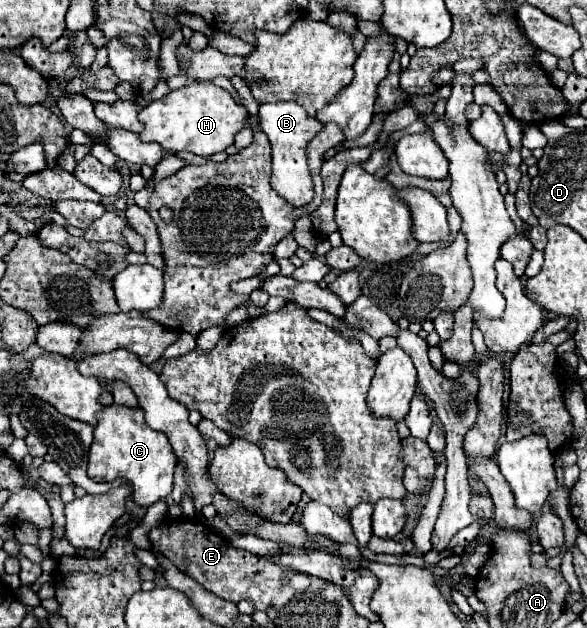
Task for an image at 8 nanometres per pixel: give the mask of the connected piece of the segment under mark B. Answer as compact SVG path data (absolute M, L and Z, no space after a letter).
M293 100L289 102L275 102L275 104L261 104L259 108L259 126L267 134L273 150L273 174L271 186L293 206L305 206L313 198L313 182L307 168L307 142L323 128L321 122L307 116L307 112Z

